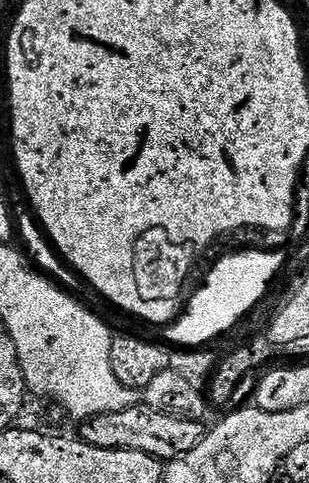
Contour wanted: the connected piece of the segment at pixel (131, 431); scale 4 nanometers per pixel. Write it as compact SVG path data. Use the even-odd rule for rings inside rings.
M147 404L127 406L125 410L111 410L108 414L93 414L78 431L79 437L94 448L114 448L115 450L133 450L146 452L161 460L181 458L190 448L203 440L206 426L195 418L179 418L166 412L158 412Z

